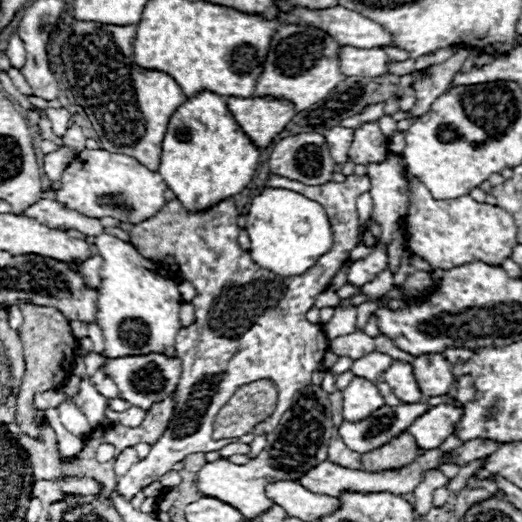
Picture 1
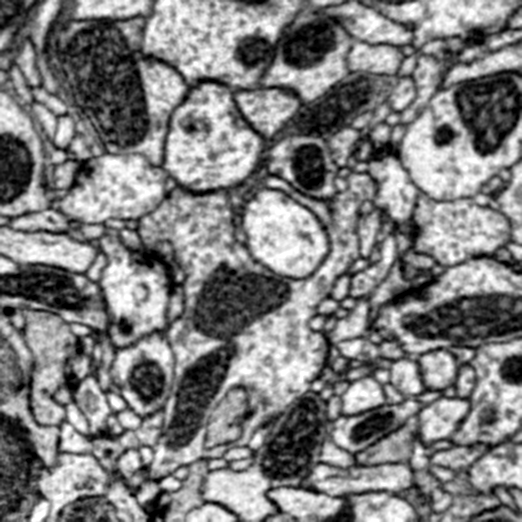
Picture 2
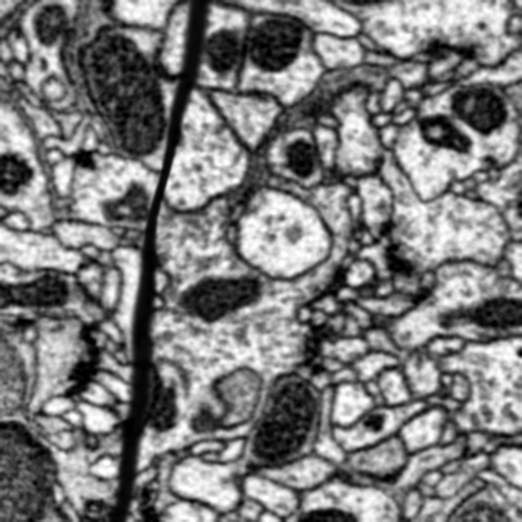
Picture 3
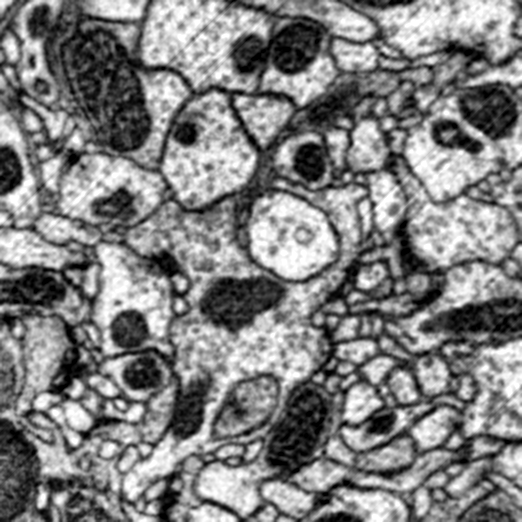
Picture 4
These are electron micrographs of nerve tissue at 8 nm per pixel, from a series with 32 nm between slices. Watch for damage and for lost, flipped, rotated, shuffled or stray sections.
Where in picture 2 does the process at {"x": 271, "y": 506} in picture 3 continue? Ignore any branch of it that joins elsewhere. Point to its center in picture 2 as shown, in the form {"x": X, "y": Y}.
{"x": 313, "y": 509}

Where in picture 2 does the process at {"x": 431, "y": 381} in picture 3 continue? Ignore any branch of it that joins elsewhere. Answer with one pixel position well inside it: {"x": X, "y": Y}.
{"x": 439, "y": 369}

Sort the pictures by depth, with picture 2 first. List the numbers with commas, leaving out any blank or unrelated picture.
2, 1, 4, 3

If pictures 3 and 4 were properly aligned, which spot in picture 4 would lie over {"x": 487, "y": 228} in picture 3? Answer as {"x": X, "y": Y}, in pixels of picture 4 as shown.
{"x": 498, "y": 230}

